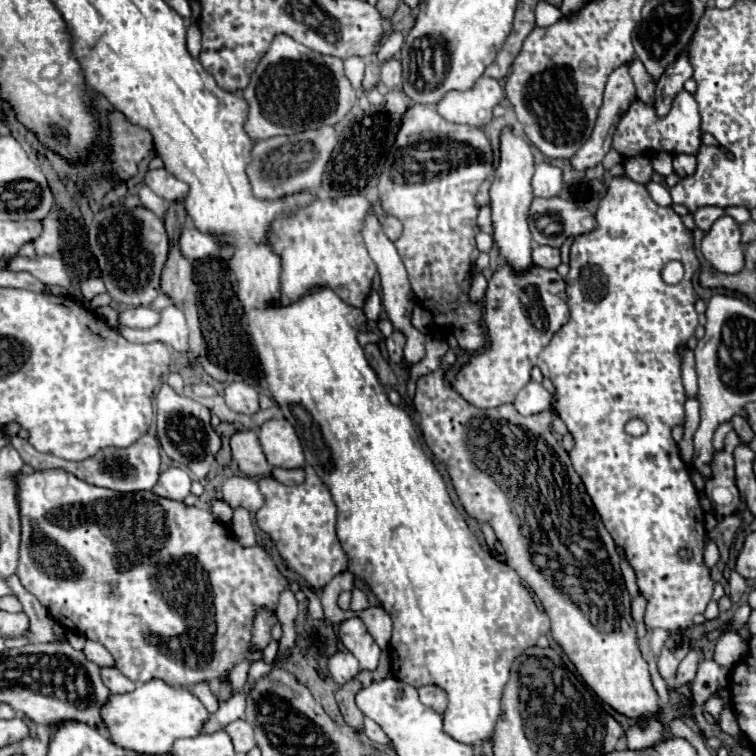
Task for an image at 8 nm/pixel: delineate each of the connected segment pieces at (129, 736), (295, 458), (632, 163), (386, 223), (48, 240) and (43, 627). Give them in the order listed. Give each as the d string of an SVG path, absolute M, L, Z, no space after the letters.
M160 679L142 683L124 695L110 695L100 707L100 717L104 721L108 739L118 747L144 755L170 753L176 739L200 735L202 723L208 719L208 715L210 713L204 709L204 705L186 687L170 687Z
M284 417L264 421L260 425L258 441L272 467L282 467L282 469L304 467L304 453L300 439L294 427Z
M638 155L638 157L632 157L632 159L624 159L622 165L624 165L626 177L630 177L636 183L646 185L650 181L650 177L652 177L650 157L646 157L646 155Z
M390 215L382 219L382 229L384 229L384 233L388 235L390 241L396 241L400 237L400 231L402 231L400 221L396 217L390 217Z
M52 209L48 217L42 221L42 233L34 241L38 255L56 255L60 251L60 221L58 209Z
M16 575L8 577L6 583L12 587L14 595L20 599L20 603L22 603L22 607L24 607L24 613L30 617L30 633L32 633L32 639L34 639L34 641L40 641L40 643L58 641L58 639L54 637L54 633L52 633L54 621L50 619L48 611L38 603L38 599L20 585L20 581L18 581Z

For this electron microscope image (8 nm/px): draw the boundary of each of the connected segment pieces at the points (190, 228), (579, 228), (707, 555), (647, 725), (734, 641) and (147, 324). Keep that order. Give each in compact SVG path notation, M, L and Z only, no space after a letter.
M186 225L182 229L180 239L178 239L178 247L180 247L182 255L190 261L202 259L202 257L208 257L208 255L222 251L222 247L218 245L218 241L214 241L212 235L200 233L194 225Z
M560 197L534 199L530 211L532 239L538 245L560 249L566 239L584 235L596 227L596 219L584 207Z
M709 541L705 545L704 562L708 568L713 568L719 561L720 553L717 545L713 541Z
M646 717L640 719L636 725L632 725L626 731L626 741L628 741L628 749L644 749L644 747L652 747L658 743L658 739L662 737L664 727L656 717Z
M728 631L716 643L714 661L730 669L732 665L736 665L746 655L746 647L748 647L748 643L738 633Z
M128 307L120 311L120 317L118 317L120 325L132 327L132 329L150 329L158 323L158 319L160 315L148 307Z

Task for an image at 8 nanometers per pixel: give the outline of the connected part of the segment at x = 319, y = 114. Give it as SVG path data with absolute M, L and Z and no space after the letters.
M276 35L268 55L264 55L264 59L258 63L242 95L250 107L244 129L254 141L334 125L344 119L344 115L356 103L356 93L344 75L342 61L308 51L308 47L296 43L288 35Z

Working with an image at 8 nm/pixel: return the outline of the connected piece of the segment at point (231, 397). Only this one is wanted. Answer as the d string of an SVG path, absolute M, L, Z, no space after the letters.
M244 381L228 383L226 385L226 405L236 413L254 415L260 409L258 407L258 391Z

